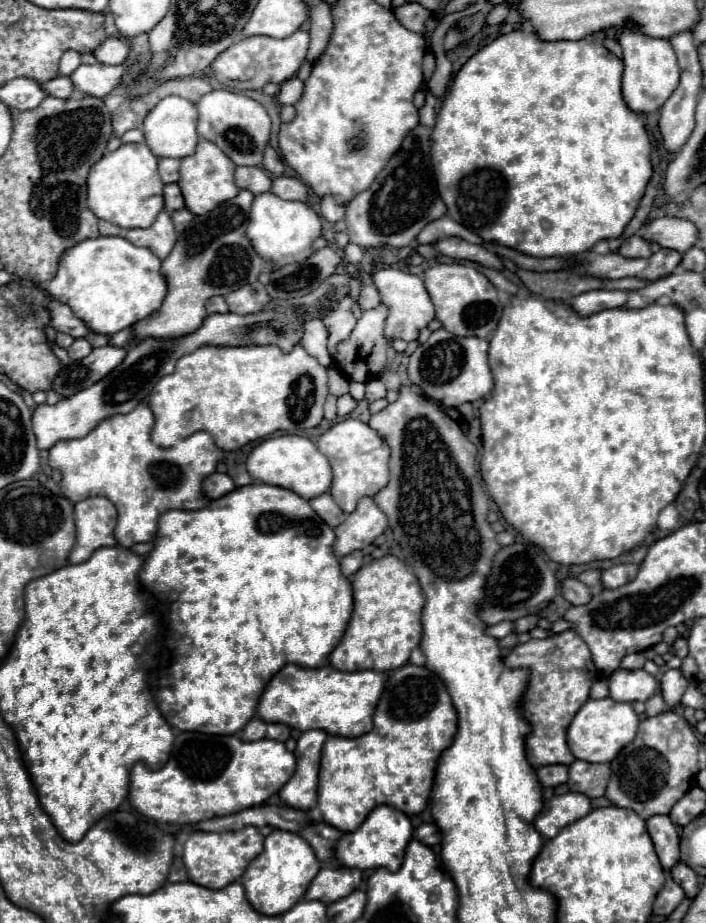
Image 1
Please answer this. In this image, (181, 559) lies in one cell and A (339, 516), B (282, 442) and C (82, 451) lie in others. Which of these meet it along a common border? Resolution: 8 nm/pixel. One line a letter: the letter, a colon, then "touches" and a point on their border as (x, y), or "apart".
A: touches (319, 515)
B: touches (285, 488)
C: touches (177, 509)

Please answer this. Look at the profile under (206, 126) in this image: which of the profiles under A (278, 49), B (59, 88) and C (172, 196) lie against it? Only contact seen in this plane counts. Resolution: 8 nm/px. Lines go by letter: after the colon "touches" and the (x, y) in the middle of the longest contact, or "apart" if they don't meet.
A: touches (232, 90)
B: apart
C: apart

